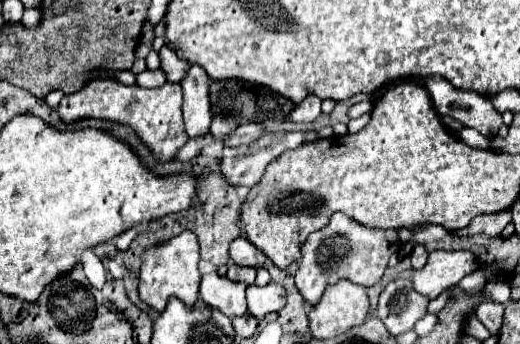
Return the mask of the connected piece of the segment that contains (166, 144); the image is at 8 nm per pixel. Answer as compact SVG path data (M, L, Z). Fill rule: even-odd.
M93 80L85 84L79 92L63 96L57 106L57 114L65 124L71 124L83 118L97 118L97 120L127 124L135 130L137 138L153 152L153 156L159 162L169 162L177 156L177 152L189 140L183 126L181 102L183 102L183 92L179 84L165 82L159 88L141 88L141 86L125 86L113 80Z

